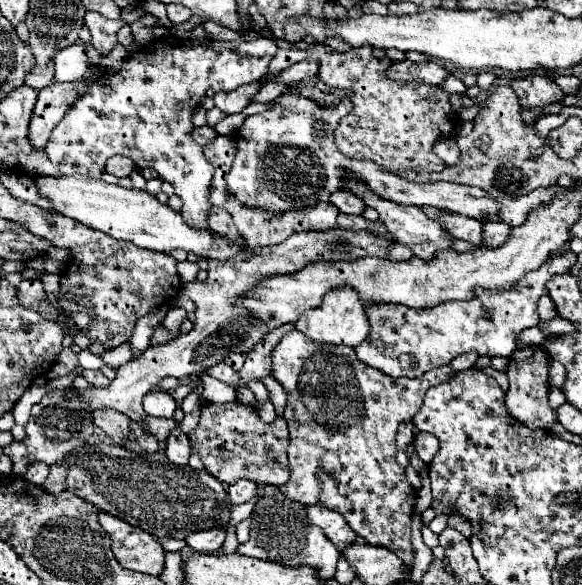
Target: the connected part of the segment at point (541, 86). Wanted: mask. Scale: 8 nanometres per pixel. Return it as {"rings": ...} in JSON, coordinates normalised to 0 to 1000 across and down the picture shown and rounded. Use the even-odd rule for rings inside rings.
{"rings":[[[914,126],[907,133],[883,137],[880,154],[890,161],[893,178],[904,185],[914,185],[924,178],[962,174],[969,168],[966,154],[952,144],[952,137],[945,137],[942,130],[928,130],[928,126]]]}

